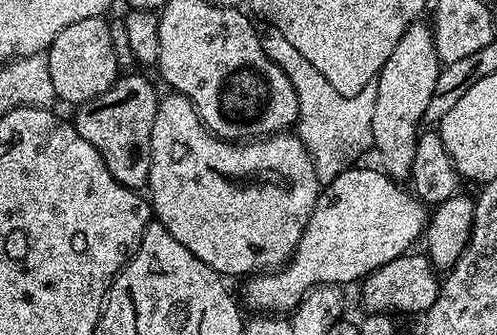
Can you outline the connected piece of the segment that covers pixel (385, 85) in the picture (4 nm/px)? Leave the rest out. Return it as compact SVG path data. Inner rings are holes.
M416 22L408 25L401 34L373 85L373 152L379 155L378 167L392 180L407 182L411 179L415 142L421 135L425 106L429 106L429 98L433 98L433 86L437 86L440 67L430 23Z

